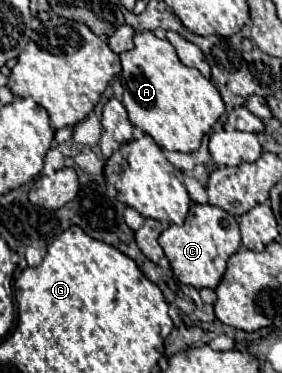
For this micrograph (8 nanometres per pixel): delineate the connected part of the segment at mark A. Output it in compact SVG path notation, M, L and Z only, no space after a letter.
M151 31L135 33L135 47L119 55L123 79L123 105L129 121L155 139L167 151L197 151L205 133L225 111L225 103L217 87L205 79L195 67L187 67L177 59L175 47L167 39L155 37Z

